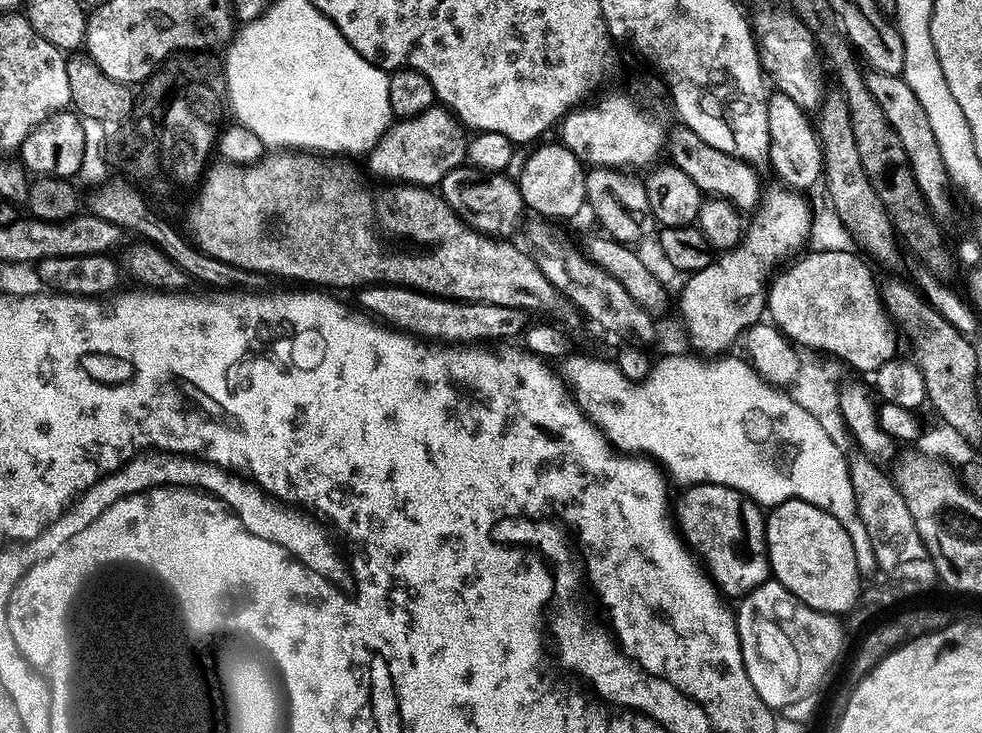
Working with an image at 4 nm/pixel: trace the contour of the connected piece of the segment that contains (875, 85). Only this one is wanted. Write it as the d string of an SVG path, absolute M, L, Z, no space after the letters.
M876 71L867 73L870 94L878 98L878 106L882 106L882 114L886 114L886 119L890 126L898 134L902 146L906 150L906 158L910 158L910 170L914 170L914 182L918 182L918 190L926 198L928 208L937 220L944 222L952 212L953 189L946 174L946 166L942 162L942 154L938 151L938 141L934 138L934 129L930 126L930 121L926 119L926 110L922 110L922 102L914 98L914 90L904 81L903 75L887 76L887 74Z

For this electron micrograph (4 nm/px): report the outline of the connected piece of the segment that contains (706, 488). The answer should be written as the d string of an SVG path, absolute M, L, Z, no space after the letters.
M690 484L683 489L680 497L674 500L674 524L679 535L686 541L689 549L698 557L703 571L712 578L712 583L725 597L743 598L759 584L769 579L768 543L764 522L765 513L761 505L743 496L738 490L721 484Z

